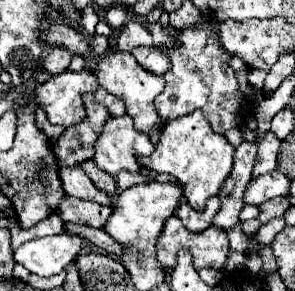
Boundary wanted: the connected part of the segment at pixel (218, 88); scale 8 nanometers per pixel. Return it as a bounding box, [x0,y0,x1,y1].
[116,17,252,135]

